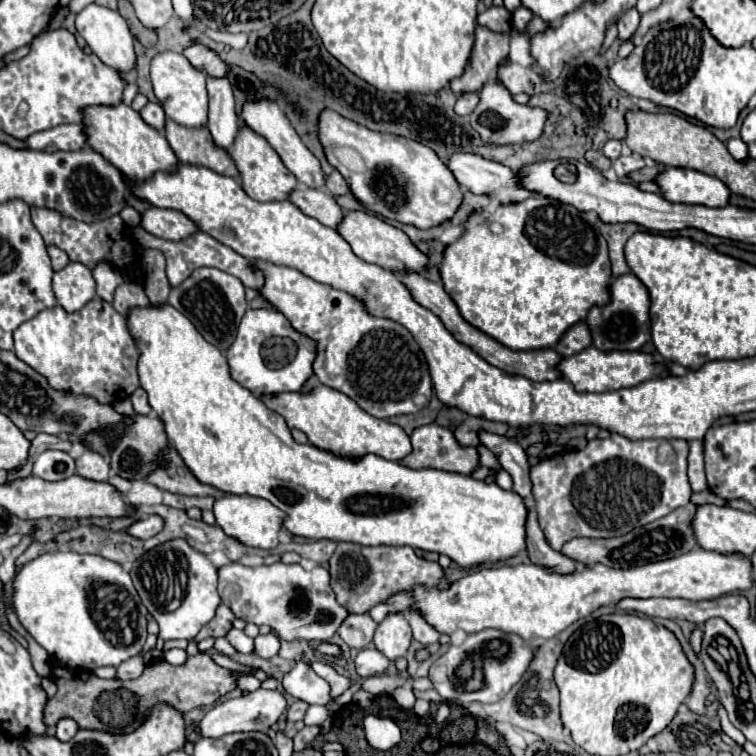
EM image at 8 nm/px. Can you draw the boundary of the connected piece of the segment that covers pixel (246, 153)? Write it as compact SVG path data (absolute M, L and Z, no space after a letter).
M249 127L239 129L229 153L241 173L241 185L249 197L257 201L285 201L289 199L291 191L297 189L297 179L291 175L291 171L287 171L277 151L267 143L267 139L263 139Z

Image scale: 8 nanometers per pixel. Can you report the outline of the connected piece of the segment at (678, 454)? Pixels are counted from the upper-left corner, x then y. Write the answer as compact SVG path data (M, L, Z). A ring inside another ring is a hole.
M617 433L607 439L593 439L581 451L565 451L561 455L545 457L537 467L531 469L533 499L539 511L539 525L555 551L561 551L563 543L589 537L607 539L619 537L635 527L643 527L655 519L661 519L689 503L693 491L687 479L687 451L689 443L685 439L641 439L631 441Z

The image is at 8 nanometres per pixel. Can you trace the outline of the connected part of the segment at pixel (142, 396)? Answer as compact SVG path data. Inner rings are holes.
M137 387L137 389L131 393L131 403L133 403L133 409L135 409L137 413L141 413L141 415L149 415L149 413L151 413L151 405L149 405L149 401L147 401L147 393L145 393L141 387Z

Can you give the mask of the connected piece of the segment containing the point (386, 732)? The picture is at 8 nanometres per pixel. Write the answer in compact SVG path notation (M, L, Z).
M367 715L365 717L365 737L371 747L387 751L401 741L401 729L393 719Z

